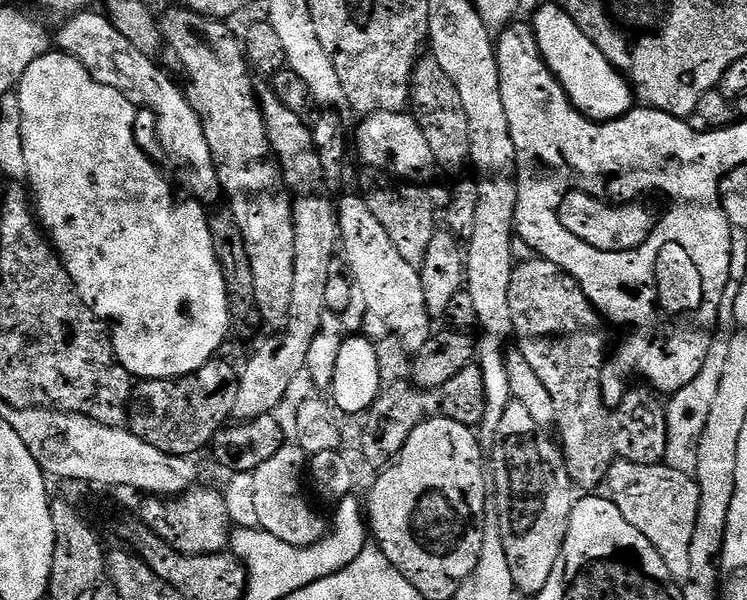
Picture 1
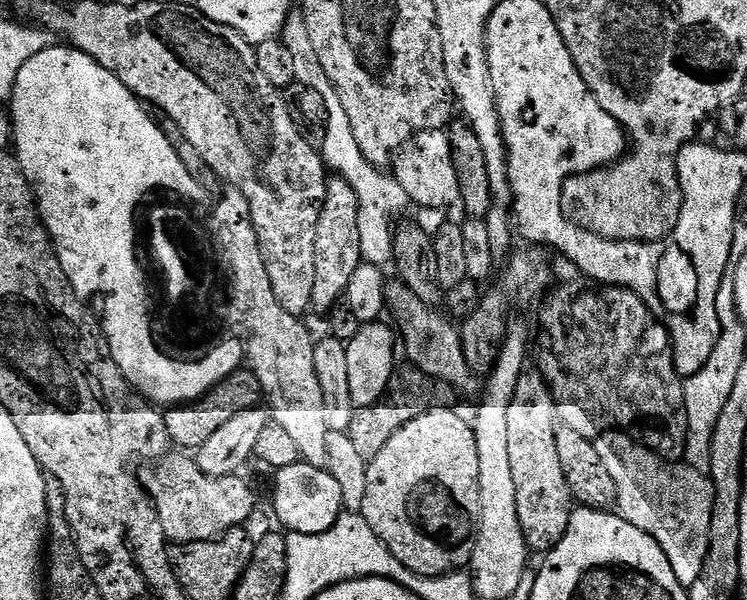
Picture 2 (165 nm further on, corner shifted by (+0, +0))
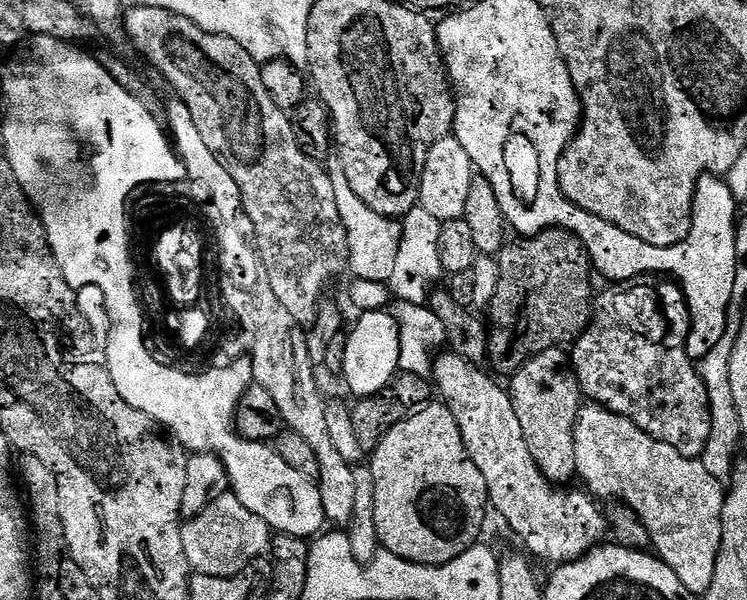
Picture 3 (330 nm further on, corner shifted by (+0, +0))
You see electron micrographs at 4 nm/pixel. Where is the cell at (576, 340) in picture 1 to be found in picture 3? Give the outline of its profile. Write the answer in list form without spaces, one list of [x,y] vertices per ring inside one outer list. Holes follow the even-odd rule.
[[[640,278],[623,283],[616,282],[604,293],[597,295],[594,300],[594,307],[584,333],[579,336],[570,348],[570,368],[576,380],[580,383],[581,393],[591,403],[599,404],[601,408],[610,410],[630,422],[634,426],[641,428],[646,434],[650,434],[658,442],[666,442],[666,446],[674,446],[678,454],[682,454],[691,460],[699,458],[706,450],[706,442],[710,438],[710,404],[706,394],[706,386],[702,382],[697,365],[688,357],[688,329],[690,327],[690,317],[688,314],[688,302],[684,298],[684,289],[676,282],[665,282],[660,278]]]

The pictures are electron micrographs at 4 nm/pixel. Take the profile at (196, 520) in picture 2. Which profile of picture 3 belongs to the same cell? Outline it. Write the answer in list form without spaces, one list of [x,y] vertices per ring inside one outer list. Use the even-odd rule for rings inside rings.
[[[234,495],[218,498],[202,514],[191,517],[181,527],[182,550],[193,573],[214,578],[237,576],[250,562],[261,559],[270,548],[270,529],[258,514],[250,514]]]

